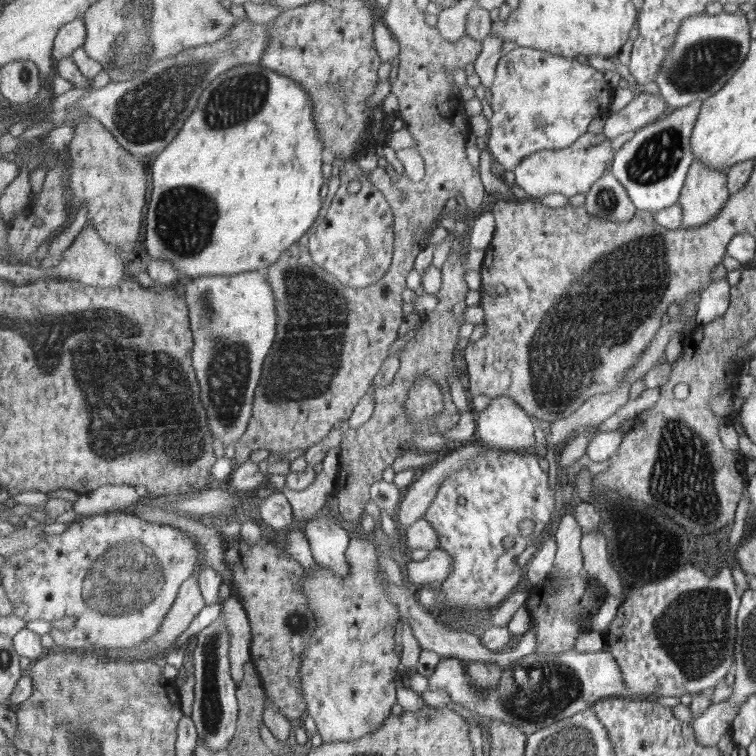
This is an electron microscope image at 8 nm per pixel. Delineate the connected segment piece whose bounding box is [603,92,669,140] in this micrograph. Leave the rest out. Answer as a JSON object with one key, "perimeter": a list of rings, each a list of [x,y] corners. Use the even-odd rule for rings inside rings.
{"perimeter":[[[640,92],[623,110],[609,115],[603,133],[613,140],[620,134],[647,127],[647,122],[658,122],[667,114],[667,104],[659,92],[655,96],[645,96],[644,92]]]}

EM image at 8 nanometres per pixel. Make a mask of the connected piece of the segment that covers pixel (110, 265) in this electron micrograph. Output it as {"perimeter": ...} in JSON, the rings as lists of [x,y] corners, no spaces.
{"perimeter":[[[86,224],[64,252],[59,264],[52,266],[48,274],[49,278],[51,274],[55,274],[58,280],[76,281],[83,286],[109,288],[119,285],[123,279],[127,278],[125,267],[126,262],[120,252],[97,234],[97,228],[93,224]]]}

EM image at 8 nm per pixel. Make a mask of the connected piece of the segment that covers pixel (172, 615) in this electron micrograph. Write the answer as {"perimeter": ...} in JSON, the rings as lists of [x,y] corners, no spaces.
{"perimeter":[[[195,572],[183,583],[178,600],[167,614],[159,631],[150,640],[135,647],[122,648],[114,655],[118,659],[136,660],[145,656],[145,652],[158,653],[165,648],[174,647],[179,636],[191,626],[193,618],[206,606],[201,586],[199,586],[199,574]]]}

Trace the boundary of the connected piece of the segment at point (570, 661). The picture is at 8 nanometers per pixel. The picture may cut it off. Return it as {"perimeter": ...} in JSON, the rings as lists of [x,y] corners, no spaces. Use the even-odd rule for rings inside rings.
{"perimeter":[[[576,649],[559,654],[539,654],[535,652],[521,661],[505,668],[501,683],[487,693],[473,685],[468,672],[465,672],[461,659],[443,660],[436,672],[428,679],[428,690],[447,690],[451,698],[466,707],[484,724],[489,720],[503,720],[510,726],[521,729],[527,736],[548,728],[560,720],[575,716],[601,699],[615,696],[631,696],[622,670],[610,652],[604,650],[594,654]]]}

